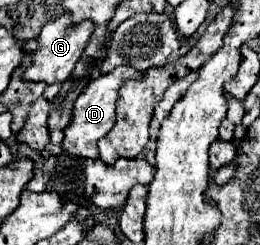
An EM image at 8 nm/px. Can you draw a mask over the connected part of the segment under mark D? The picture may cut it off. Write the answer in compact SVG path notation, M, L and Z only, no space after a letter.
M118 66L114 72L110 74L102 74L100 78L92 80L82 94L78 96L78 100L74 102L74 116L72 122L66 126L64 130L64 152L68 156L78 156L78 158L98 158L97 143L101 138L105 137L114 127L116 121L116 102L118 102L118 90L120 84L124 84L124 80L130 78L144 78L142 72L136 72L134 68L128 66Z

